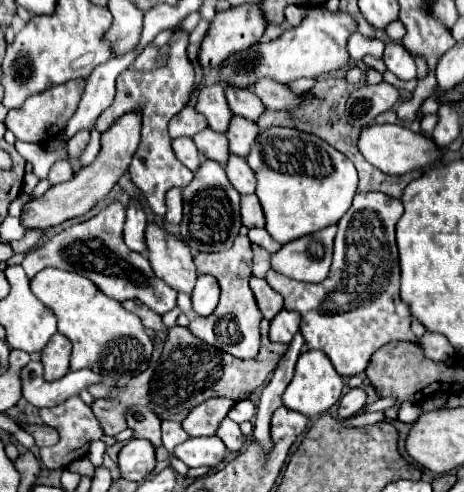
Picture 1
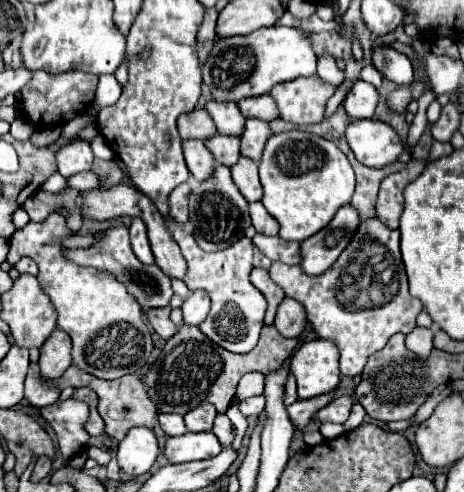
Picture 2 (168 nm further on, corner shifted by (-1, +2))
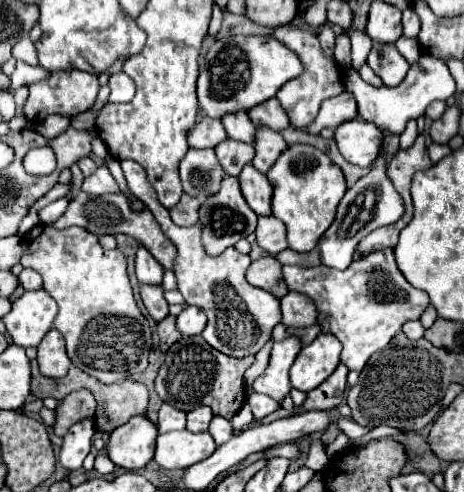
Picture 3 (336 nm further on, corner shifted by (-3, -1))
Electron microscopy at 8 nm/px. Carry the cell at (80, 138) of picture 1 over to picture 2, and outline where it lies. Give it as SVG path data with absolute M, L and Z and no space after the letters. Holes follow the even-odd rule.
M75 140L67 146L63 146L59 152L57 152L57 162L59 162L59 172L69 178L77 172L83 172L83 170L91 170L91 164L93 164L93 152L91 152L91 146L89 142L81 142L81 140Z

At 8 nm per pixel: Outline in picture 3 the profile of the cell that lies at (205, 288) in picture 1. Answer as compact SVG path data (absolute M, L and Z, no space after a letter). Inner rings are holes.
M187 305L181 315L177 317L177 329L191 337L191 335L199 335L203 331L203 325L207 323L207 317L203 313L203 309L195 309L193 305Z

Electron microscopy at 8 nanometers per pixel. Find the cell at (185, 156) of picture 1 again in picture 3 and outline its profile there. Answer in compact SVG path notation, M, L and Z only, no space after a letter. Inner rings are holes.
M189 149L179 165L183 191L205 201L209 195L219 191L223 169L213 149Z

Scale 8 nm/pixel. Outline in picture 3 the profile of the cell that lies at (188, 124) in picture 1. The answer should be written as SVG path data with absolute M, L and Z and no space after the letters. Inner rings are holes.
M203 117L199 123L195 123L195 127L187 133L187 141L189 147L195 149L207 149L207 147L215 147L219 145L223 139L227 139L227 133L221 125L221 121L215 121L211 117Z

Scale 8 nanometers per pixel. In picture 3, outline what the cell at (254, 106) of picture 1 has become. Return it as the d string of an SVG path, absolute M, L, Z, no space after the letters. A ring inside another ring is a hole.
M269 99L263 105L257 105L255 109L247 111L253 125L267 125L273 131L283 131L285 127L289 127L289 117L285 113L285 109L281 107L281 103L277 99Z

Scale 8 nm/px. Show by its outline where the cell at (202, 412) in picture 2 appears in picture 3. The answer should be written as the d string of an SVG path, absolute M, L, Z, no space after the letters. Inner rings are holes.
M197 407L197 409L193 409L193 411L187 413L187 429L189 429L191 433L203 433L203 431L209 429L211 419L213 419L211 409L207 409L207 407Z

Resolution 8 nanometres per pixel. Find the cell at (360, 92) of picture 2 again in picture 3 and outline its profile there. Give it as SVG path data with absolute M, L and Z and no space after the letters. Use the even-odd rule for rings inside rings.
M343 91L341 95L323 101L317 119L305 131L319 133L323 127L337 129L341 123L345 123L347 119L355 119L357 115L359 115L359 109L355 109L355 97L351 97L351 93L347 93L347 91Z

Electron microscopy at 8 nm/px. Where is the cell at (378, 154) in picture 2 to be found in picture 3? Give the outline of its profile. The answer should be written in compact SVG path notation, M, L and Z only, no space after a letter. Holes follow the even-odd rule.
M363 119L341 123L335 129L335 141L341 155L359 167L371 167L383 149L383 133Z

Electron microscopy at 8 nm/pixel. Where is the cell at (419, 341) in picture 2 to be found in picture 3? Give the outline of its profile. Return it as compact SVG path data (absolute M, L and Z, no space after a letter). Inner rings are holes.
M407 321L405 325L403 325L403 333L411 339L411 341L417 341L417 339L421 339L423 337L423 325L421 325L421 321Z

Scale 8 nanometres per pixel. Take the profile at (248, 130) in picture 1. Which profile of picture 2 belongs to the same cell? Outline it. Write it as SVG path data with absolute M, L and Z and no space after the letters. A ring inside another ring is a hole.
M255 118L247 120L245 134L241 136L241 154L251 158L253 162L259 162L263 148L265 148L265 142L269 140L269 134L273 134L273 132L271 132L267 122L261 122Z

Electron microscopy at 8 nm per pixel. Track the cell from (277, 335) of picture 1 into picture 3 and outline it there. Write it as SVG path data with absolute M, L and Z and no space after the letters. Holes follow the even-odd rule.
M287 293L281 299L281 323L285 327L311 327L317 319L315 305L311 303L309 297L301 293Z

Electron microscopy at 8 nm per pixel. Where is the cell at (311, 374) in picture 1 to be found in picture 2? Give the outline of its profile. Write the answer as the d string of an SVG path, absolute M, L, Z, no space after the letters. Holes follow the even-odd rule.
M331 340L305 342L291 356L291 374L297 378L299 398L313 398L335 390L339 374L339 350Z

